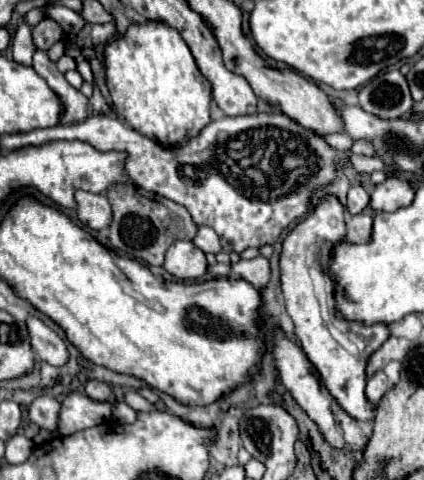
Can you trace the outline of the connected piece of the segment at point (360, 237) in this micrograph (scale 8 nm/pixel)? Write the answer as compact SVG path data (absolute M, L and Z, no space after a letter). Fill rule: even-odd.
M362 212L358 216L350 216L348 218L348 236L346 240L350 244L366 244L370 242L370 236L372 236L372 216Z

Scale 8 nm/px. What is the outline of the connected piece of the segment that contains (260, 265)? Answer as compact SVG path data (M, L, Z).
M258 256L254 260L240 260L238 264L232 264L230 278L234 280L246 280L254 288L262 290L270 282L270 262L264 256Z

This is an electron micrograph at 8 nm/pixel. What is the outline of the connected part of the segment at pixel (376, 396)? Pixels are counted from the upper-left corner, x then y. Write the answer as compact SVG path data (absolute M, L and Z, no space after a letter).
M378 372L378 374L374 374L374 376L368 380L364 394L366 394L366 398L368 398L368 402L370 402L372 406L378 406L378 402L382 400L382 396L384 396L388 390L390 390L390 386L388 386L388 382L386 382L384 372Z

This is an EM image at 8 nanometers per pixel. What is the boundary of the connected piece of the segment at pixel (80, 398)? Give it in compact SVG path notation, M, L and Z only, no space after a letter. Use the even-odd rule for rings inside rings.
M70 392L64 398L60 410L60 420L58 420L60 436L70 436L74 432L110 420L114 406L116 402L96 402L82 392Z

